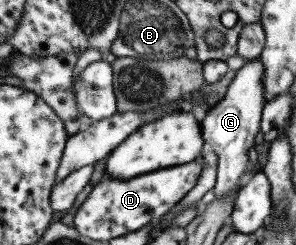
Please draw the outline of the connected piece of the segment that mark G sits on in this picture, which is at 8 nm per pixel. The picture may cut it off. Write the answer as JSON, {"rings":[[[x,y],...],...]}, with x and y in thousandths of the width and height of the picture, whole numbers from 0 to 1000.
{"rings":[[[878,237],[831,245],[824,269],[797,290],[791,327],[770,351],[750,412],[730,420],[696,465],[672,473],[682,563],[736,629],[733,731],[723,763],[726,808],[804,776],[834,739],[831,694],[845,665],[838,612],[858,596],[865,555],[882,531],[882,465],[905,412],[892,376],[892,269]]]}

